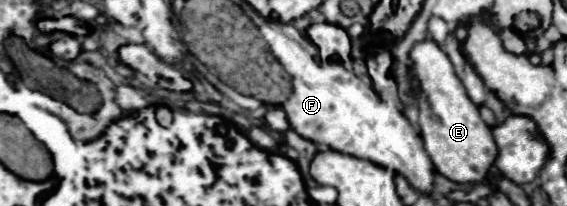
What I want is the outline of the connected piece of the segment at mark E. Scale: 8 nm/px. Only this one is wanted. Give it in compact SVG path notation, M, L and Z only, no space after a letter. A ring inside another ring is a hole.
M422 41L412 47L410 67L420 83L420 131L424 133L426 151L436 171L454 183L480 183L488 175L498 147L492 129L482 121L478 107L468 99L464 85L456 79L450 59L440 51L434 41Z

